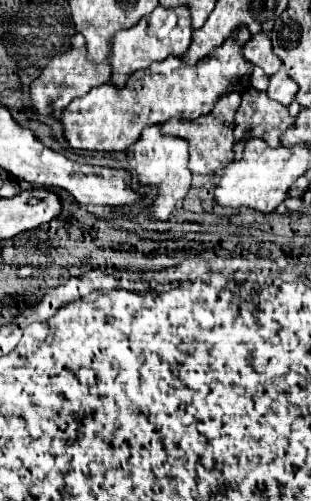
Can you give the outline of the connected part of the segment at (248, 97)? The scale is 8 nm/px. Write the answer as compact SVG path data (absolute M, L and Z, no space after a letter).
M249 89L243 93L241 107L235 115L235 139L241 141L247 129L253 129L253 137L265 139L271 147L281 145L281 135L295 123L289 107L277 103L267 91Z

